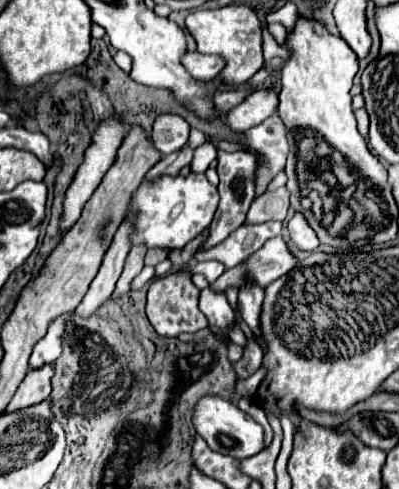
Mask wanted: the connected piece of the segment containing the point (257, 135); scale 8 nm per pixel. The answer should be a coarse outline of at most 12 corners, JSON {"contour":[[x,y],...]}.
{"contour":[[271,116],[269,128],[247,130],[243,142],[263,152],[257,196],[285,168],[289,154],[285,126]]}

